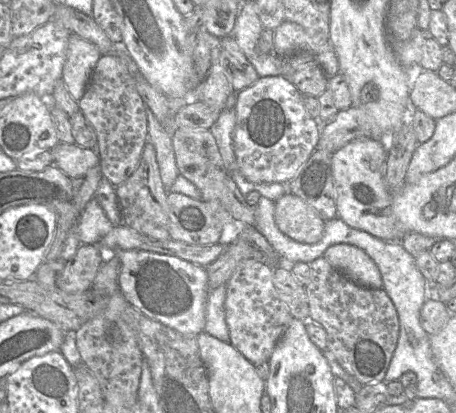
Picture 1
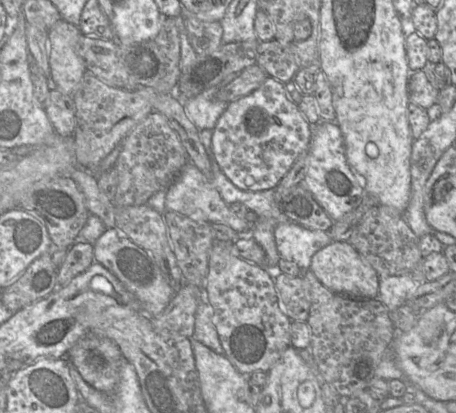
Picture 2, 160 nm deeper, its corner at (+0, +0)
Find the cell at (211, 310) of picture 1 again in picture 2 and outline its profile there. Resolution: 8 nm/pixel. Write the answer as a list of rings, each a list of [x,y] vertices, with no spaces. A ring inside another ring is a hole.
[[[205,289],[201,294],[201,301],[195,312],[194,332],[192,337],[210,348],[217,354],[224,354],[213,322],[213,308],[208,301]]]

